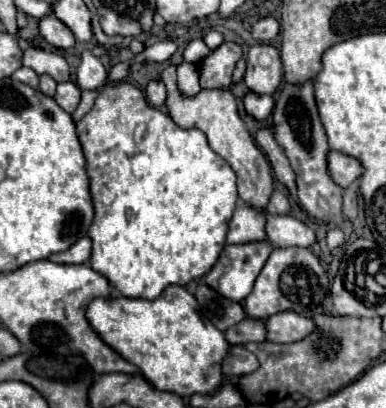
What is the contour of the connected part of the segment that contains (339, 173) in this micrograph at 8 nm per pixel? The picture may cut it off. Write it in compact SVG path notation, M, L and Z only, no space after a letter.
M330 150L330 154L328 154L328 170L330 170L330 176L342 188L346 188L350 182L354 182L364 172L364 166L360 164L360 160L352 158L352 156Z

